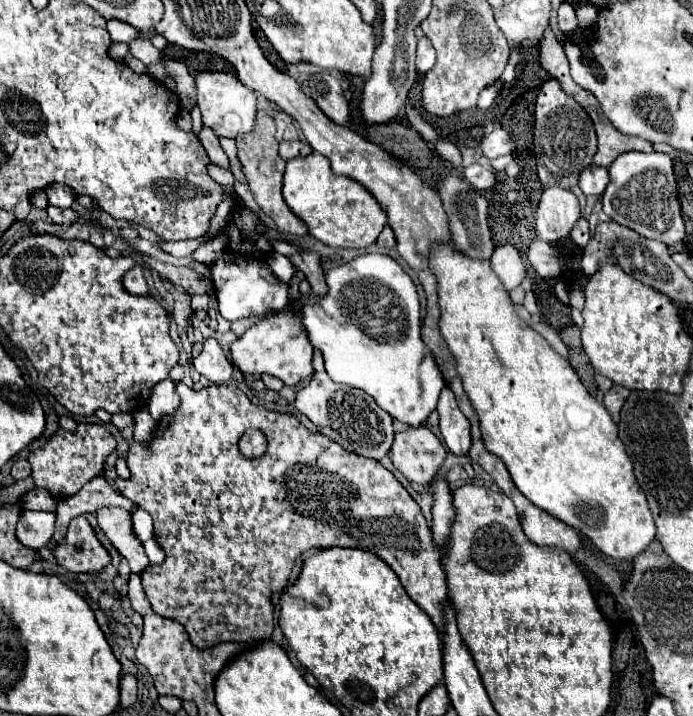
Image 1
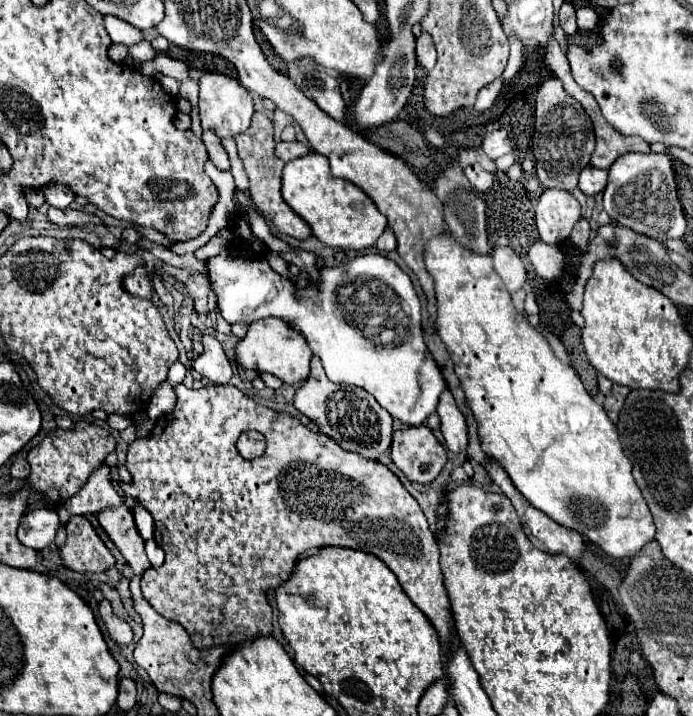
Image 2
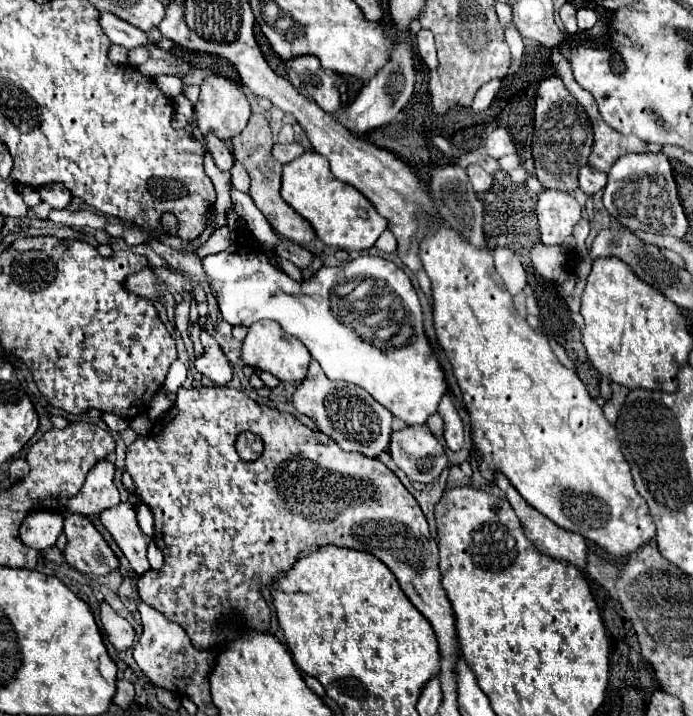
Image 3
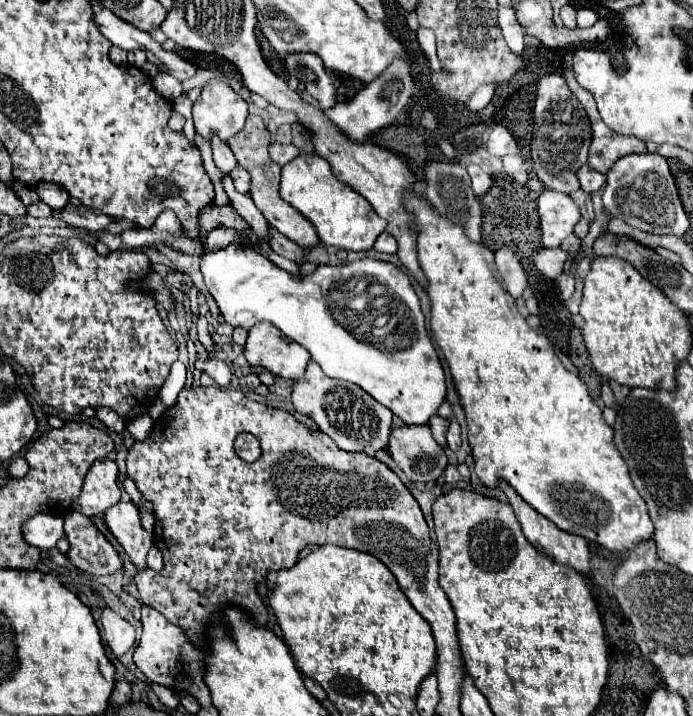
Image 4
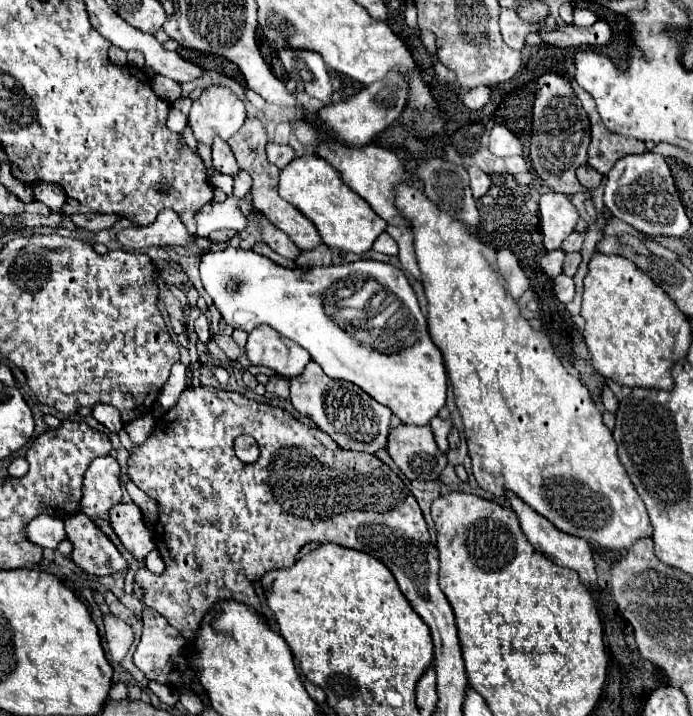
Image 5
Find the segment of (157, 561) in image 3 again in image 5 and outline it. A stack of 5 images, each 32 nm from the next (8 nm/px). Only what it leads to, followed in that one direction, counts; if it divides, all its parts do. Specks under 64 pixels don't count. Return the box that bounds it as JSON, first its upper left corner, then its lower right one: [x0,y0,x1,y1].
[146,548,165,574]

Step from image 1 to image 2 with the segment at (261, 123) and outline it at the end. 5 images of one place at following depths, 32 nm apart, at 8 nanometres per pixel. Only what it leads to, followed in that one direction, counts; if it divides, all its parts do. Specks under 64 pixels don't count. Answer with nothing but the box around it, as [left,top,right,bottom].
[234,112,312,240]

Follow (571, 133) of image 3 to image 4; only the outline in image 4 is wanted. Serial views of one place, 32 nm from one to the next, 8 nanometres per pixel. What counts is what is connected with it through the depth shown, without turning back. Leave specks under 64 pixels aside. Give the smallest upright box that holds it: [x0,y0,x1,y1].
[530,76,592,194]

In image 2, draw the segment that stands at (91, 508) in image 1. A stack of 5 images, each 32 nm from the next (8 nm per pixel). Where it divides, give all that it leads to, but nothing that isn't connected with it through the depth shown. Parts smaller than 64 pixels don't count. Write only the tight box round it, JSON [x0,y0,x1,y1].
[58,464,124,516]

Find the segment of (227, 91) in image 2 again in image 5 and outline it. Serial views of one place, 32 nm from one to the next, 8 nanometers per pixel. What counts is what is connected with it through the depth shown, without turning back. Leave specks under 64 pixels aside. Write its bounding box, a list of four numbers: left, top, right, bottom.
[188,86,246,146]

